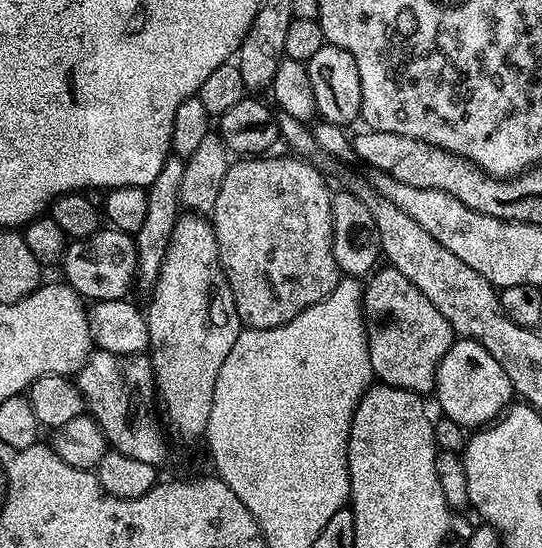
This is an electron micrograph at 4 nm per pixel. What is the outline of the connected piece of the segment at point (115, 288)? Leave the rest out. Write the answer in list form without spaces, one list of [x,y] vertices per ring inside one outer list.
[[[102,228],[92,238],[69,241],[62,263],[62,278],[67,285],[73,286],[81,298],[93,303],[105,302],[127,295],[132,281],[137,281],[138,267],[135,237],[121,230]]]

